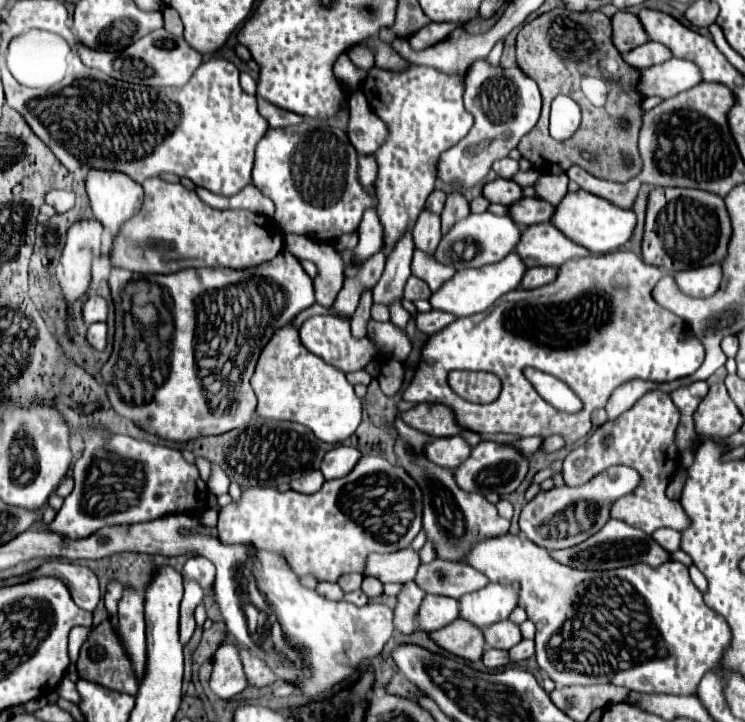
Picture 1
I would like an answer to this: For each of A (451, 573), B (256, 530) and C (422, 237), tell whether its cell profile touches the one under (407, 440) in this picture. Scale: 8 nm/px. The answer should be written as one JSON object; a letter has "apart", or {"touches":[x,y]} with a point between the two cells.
{"A":{"touches":[449,560]},"B":{"touches":[418,486]},"C":"apart"}

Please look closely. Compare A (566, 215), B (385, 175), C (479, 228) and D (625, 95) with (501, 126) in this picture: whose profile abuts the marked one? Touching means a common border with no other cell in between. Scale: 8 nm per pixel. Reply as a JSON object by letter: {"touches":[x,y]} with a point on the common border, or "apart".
{"A":"apart","B":{"touches":[465,134]},"C":"apart","D":{"touches":[541,101]}}

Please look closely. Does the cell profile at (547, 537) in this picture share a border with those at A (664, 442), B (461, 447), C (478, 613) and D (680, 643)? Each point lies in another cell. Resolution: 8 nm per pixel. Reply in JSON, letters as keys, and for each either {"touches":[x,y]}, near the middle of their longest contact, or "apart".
{"A":{"touches":[605,470]},"B":"apart","C":"apart","D":{"touches":[534,542]}}

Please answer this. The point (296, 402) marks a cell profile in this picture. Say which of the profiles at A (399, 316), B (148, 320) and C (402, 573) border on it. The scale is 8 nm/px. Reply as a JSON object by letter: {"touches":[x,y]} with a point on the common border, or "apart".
{"A":"apart","B":{"touches":[256,365]},"C":"apart"}

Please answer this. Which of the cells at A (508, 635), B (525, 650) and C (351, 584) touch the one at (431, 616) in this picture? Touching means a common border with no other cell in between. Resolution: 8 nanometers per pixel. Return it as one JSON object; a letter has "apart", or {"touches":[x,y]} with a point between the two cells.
{"A":"apart","B":"apart","C":"apart"}

